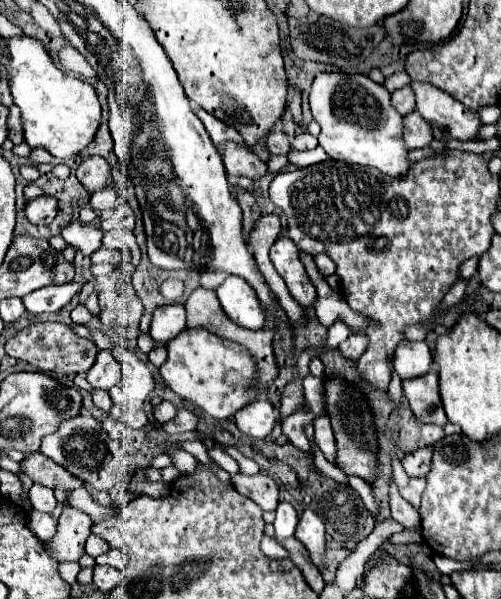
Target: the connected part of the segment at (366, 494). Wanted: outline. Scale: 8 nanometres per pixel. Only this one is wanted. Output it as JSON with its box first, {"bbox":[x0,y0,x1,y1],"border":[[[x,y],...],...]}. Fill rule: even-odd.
{"bbox":[347,474,377,514],"border":[[[347,474],[347,484],[361,496],[361,500],[365,502],[365,506],[367,506],[373,514],[377,514],[377,504],[375,504],[375,500],[373,500],[373,496],[371,496],[369,484],[367,484],[363,478],[359,478],[359,476],[349,476],[349,474]]]}

